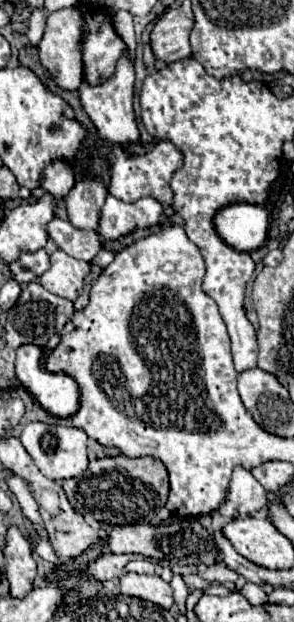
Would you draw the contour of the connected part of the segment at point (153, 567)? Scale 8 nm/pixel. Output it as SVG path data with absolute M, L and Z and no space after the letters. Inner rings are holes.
M133 560L127 564L129 572L137 572L137 574L155 574L159 572L159 566L151 560Z

